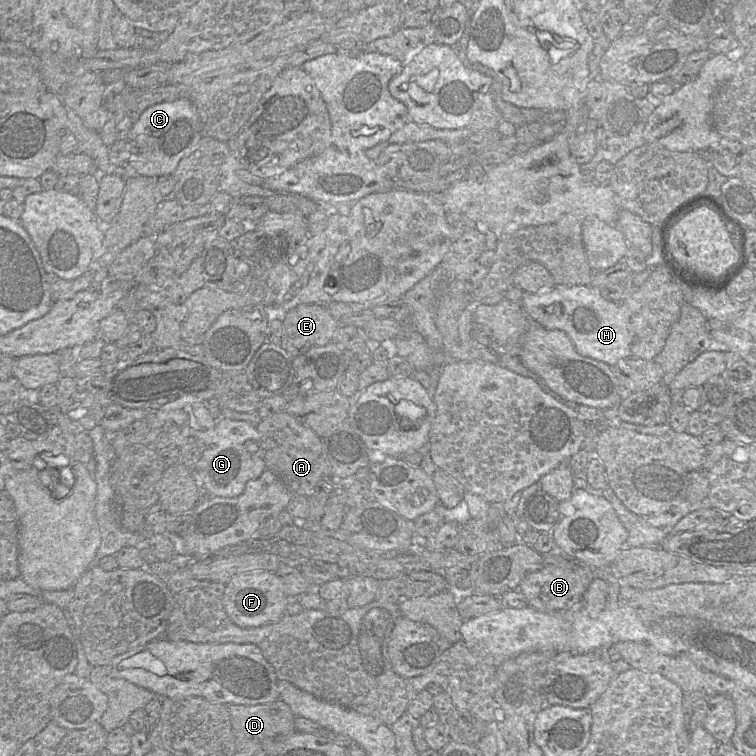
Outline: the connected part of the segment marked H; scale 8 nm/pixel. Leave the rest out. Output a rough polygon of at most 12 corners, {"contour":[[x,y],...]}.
{"contour":[[591,283],[522,299],[531,324],[565,332],[582,356],[631,356],[630,310]]}

